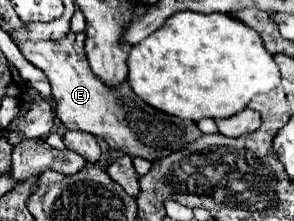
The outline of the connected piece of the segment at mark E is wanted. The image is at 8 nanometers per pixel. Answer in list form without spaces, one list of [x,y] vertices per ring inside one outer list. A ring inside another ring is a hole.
[[[85,31],[65,35],[59,41],[21,41],[17,43],[19,51],[25,55],[29,63],[39,67],[49,79],[53,99],[57,103],[55,113],[63,121],[67,129],[87,131],[95,137],[105,139],[105,143],[113,149],[127,153],[129,157],[143,157],[149,161],[157,161],[167,157],[169,153],[179,151],[187,143],[193,143],[201,137],[201,131],[193,121],[181,121],[177,117],[165,115],[161,111],[153,111],[147,103],[141,103],[137,95],[133,95],[129,83],[117,91],[109,91],[95,75],[89,71],[89,63],[83,51]]]

